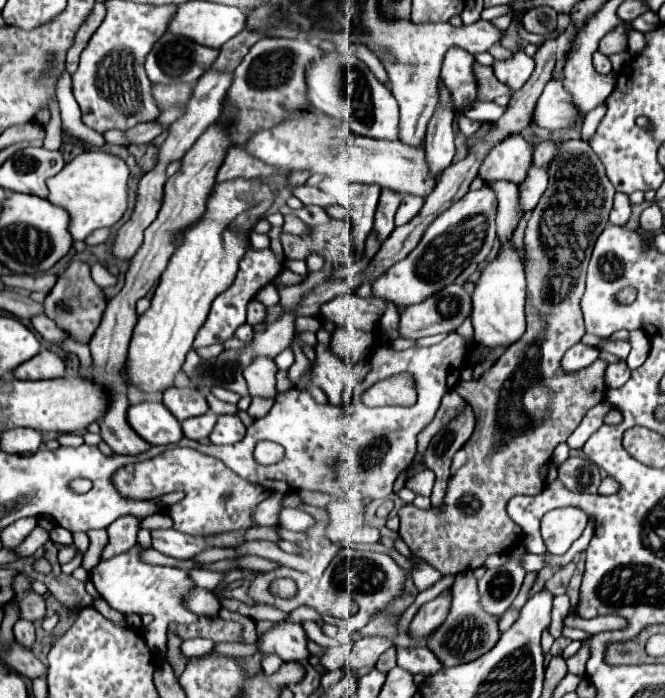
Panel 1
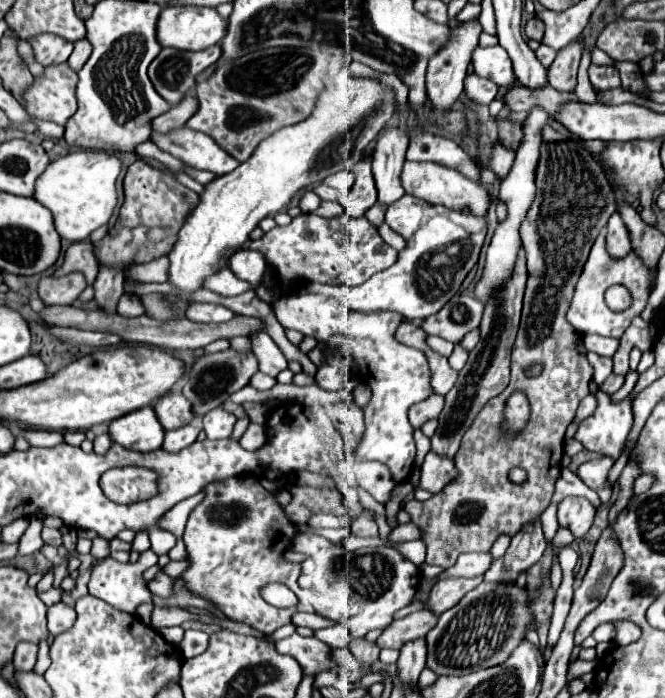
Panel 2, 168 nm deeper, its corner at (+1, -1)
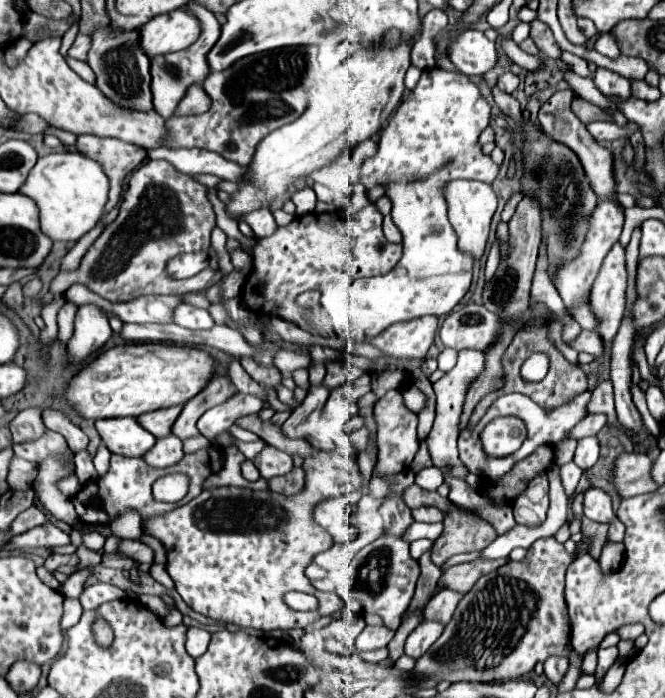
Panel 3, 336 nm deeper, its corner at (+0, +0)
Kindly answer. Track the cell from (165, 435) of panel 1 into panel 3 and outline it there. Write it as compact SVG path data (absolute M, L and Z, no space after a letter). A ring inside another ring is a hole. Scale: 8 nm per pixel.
M134 417L98 419L96 431L110 453L122 457L144 457L144 453L156 443L156 437L142 429Z

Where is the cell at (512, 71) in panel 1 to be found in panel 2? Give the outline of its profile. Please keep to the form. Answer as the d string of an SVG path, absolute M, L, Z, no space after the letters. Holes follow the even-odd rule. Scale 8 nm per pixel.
M477 46L471 60L475 74L493 80L499 86L511 86L517 80L513 74L513 64L509 62L509 56L501 46L493 46L493 48Z

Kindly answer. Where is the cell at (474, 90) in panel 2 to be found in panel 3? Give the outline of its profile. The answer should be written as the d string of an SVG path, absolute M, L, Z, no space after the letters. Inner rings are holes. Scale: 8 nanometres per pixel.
M504 73L502 77L498 77L498 87L506 93L512 93L516 87L518 87L518 77L514 73Z

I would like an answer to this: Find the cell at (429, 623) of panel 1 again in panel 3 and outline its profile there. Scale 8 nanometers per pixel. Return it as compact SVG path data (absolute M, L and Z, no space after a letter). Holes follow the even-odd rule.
M476 559L476 561L470 561L470 563L454 565L454 567L444 571L440 583L448 589L468 593L482 575L502 567L504 563L508 563L508 559Z

